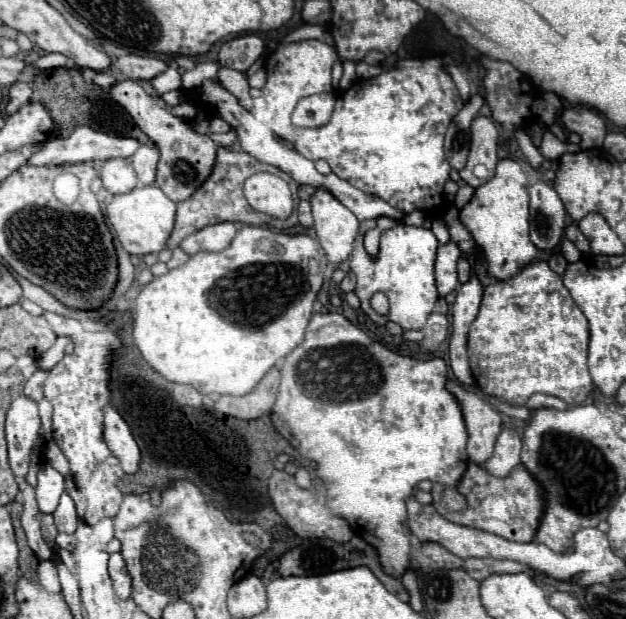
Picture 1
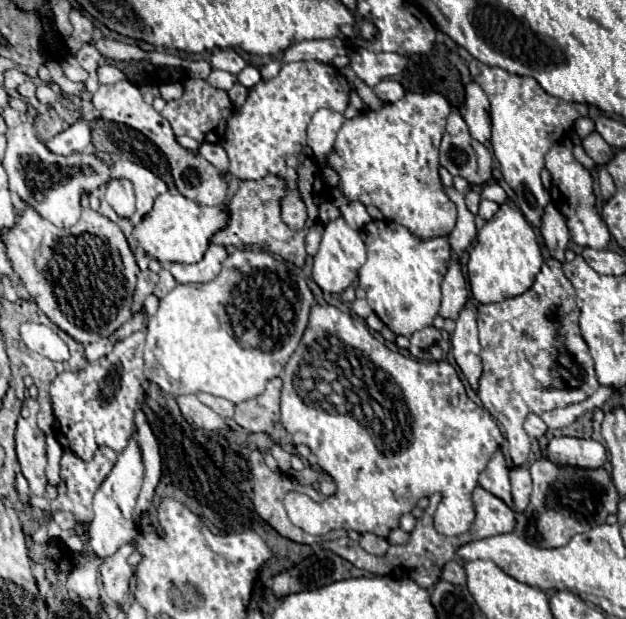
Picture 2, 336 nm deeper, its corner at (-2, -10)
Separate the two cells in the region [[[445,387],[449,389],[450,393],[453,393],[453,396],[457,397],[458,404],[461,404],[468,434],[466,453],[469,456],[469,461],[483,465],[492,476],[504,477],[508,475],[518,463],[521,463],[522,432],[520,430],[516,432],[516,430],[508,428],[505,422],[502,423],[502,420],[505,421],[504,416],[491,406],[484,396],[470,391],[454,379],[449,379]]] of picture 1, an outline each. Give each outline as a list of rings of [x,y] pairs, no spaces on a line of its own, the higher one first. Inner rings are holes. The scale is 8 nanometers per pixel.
[[[449,379],[445,387],[457,397],[458,404],[461,404],[468,434],[466,453],[469,461],[484,465],[490,459],[500,431],[505,426],[505,422],[502,423],[505,418],[484,396],[470,391],[456,380]]]
[[[503,427],[494,445],[494,450],[489,460],[486,460],[483,467],[492,476],[504,477],[521,463],[522,432]]]

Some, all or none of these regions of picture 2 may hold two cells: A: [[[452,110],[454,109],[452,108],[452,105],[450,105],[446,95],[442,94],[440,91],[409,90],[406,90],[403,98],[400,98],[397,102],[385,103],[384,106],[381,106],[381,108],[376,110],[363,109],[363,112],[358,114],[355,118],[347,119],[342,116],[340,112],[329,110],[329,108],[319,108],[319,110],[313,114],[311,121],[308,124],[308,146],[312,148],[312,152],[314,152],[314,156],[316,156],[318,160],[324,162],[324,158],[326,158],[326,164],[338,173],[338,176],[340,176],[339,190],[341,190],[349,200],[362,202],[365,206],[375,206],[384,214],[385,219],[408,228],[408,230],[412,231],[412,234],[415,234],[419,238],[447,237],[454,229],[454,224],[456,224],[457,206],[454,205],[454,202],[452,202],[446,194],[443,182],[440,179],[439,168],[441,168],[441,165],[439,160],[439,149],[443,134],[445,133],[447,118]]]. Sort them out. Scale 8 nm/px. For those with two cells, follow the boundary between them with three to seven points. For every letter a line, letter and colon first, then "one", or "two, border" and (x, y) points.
A: two, border (347, 119), (340, 126), (334, 143), (326, 157)

